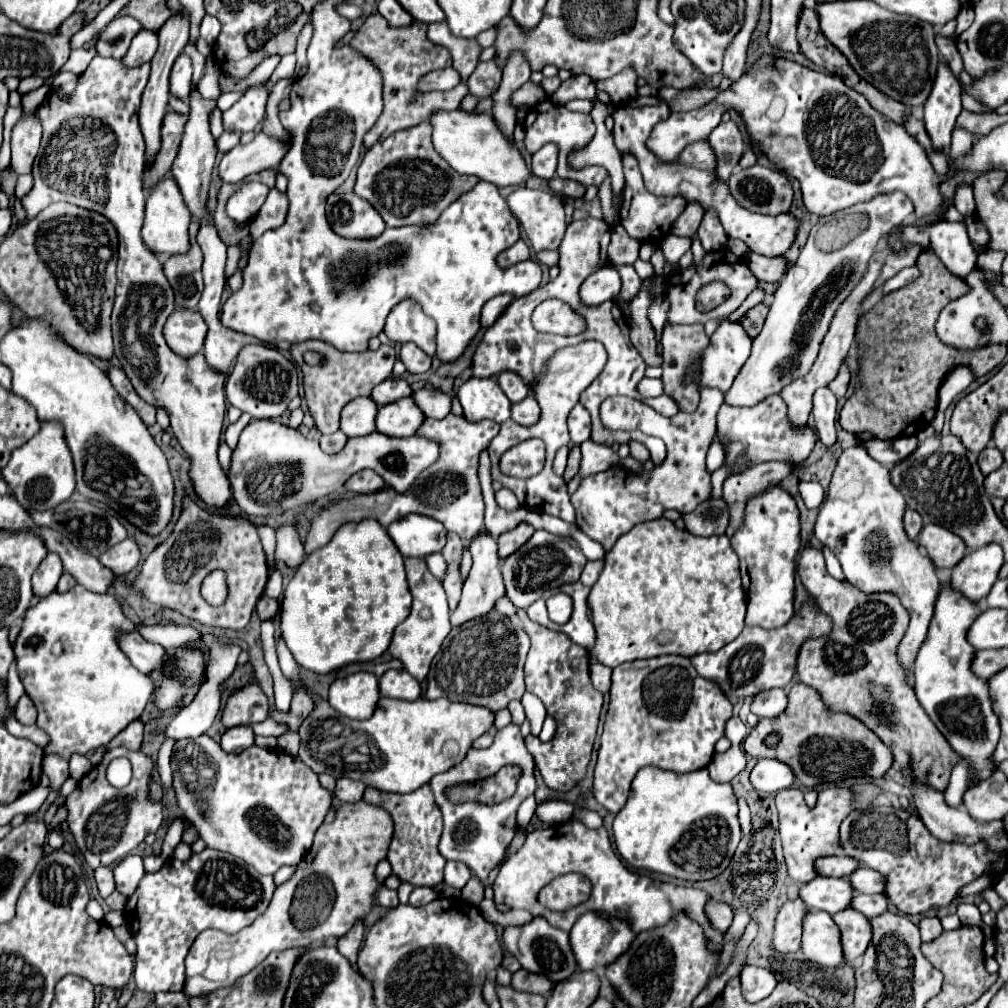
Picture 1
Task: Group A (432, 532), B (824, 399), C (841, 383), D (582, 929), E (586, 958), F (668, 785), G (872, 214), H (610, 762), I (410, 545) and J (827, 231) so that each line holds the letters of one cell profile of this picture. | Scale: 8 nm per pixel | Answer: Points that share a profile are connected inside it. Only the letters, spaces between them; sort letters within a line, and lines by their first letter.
A I
B
C
D E
F
G J
H

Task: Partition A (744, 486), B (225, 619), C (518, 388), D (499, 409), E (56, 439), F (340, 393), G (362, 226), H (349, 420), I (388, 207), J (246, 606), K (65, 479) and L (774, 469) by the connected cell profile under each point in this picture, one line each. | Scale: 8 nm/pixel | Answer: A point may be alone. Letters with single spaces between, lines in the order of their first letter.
A L
B J
C
D
E K
F
G
H
I

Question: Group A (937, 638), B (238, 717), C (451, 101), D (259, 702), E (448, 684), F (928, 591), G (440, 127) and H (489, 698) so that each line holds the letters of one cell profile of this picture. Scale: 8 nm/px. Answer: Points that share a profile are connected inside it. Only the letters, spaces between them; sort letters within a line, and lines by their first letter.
A
B D
C
E H
F
G

